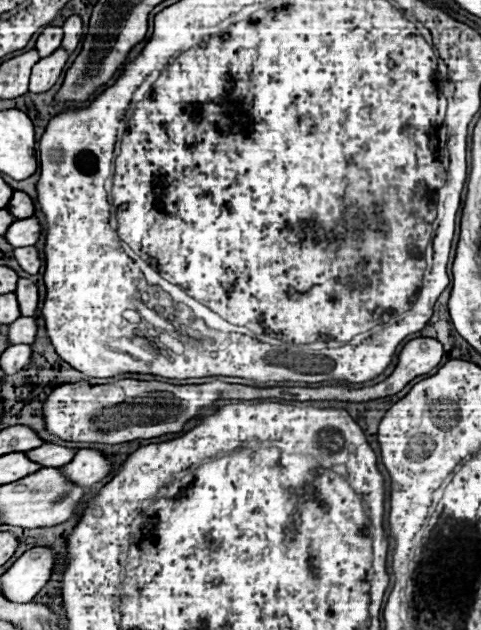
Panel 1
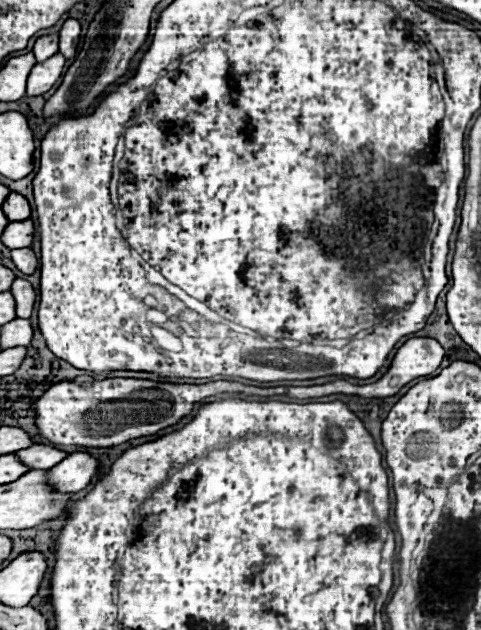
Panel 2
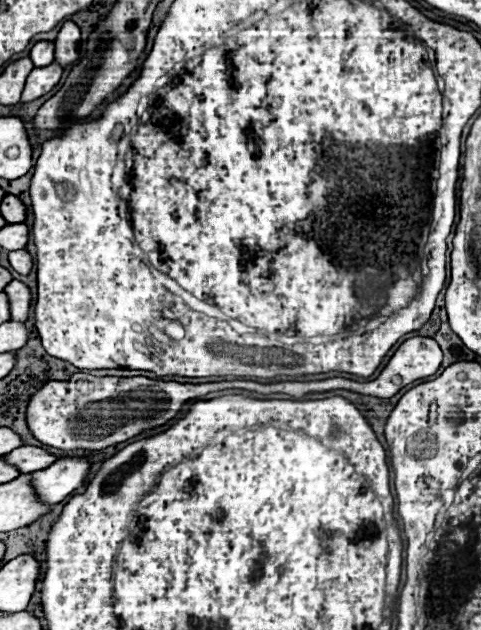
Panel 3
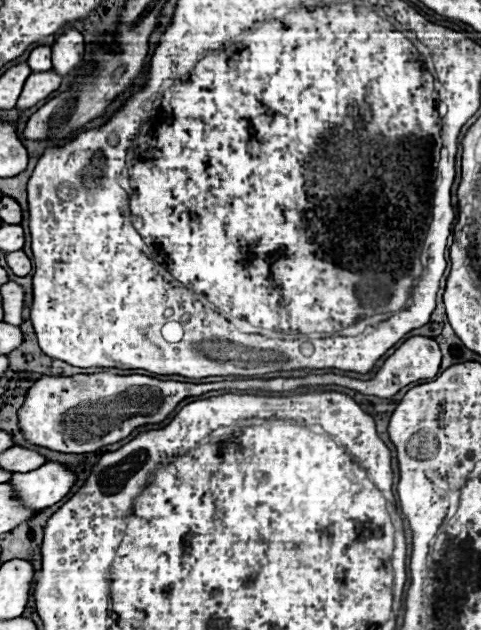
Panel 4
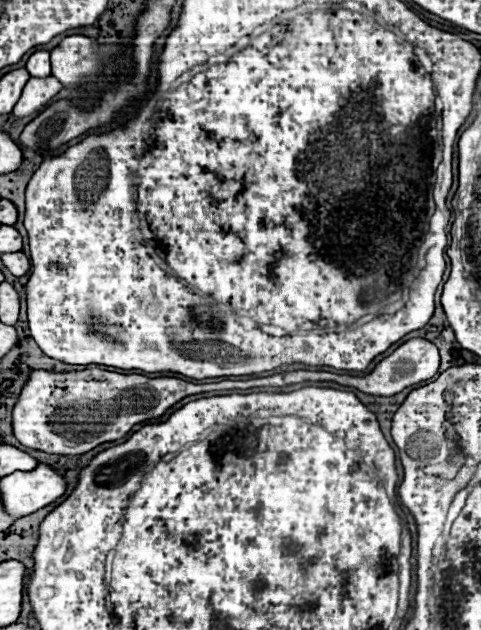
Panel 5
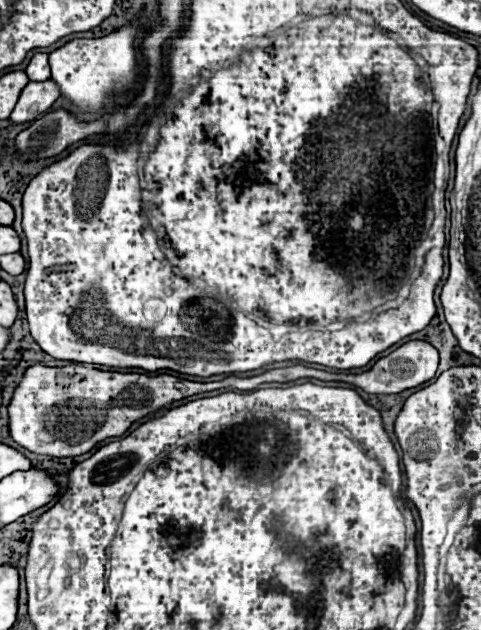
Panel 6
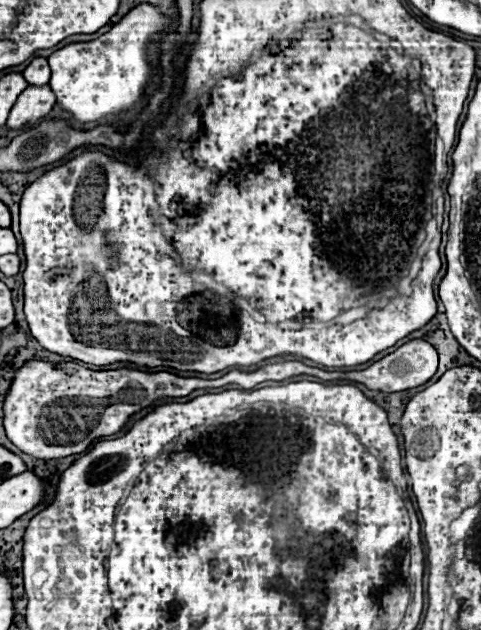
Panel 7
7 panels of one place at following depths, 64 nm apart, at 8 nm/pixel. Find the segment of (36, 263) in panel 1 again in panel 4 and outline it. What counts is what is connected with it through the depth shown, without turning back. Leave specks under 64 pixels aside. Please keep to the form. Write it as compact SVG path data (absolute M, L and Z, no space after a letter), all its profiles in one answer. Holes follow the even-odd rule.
M20 250L20 252L10 252L6 254L6 262L8 266L12 268L12 272L16 276L26 276L30 270L32 270L32 264L30 264L30 258Z

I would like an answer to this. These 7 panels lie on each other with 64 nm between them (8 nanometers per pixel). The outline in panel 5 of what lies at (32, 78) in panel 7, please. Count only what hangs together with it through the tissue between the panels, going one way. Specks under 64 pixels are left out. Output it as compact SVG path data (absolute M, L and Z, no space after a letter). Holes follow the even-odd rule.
M36 50L26 64L30 76L38 76L38 78L46 78L50 76L50 52L48 50Z

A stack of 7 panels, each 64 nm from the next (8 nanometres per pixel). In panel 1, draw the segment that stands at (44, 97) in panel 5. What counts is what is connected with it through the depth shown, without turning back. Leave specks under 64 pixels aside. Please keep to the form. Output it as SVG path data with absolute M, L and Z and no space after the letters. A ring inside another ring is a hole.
M58 48L54 54L50 54L50 58L40 58L40 62L32 68L32 76L30 76L30 92L46 92L50 90L58 76L62 74L62 68L68 60L68 52Z

